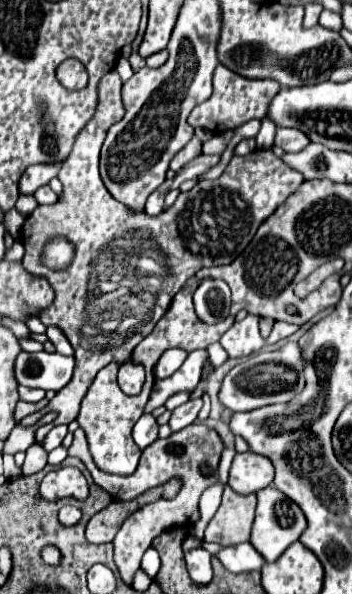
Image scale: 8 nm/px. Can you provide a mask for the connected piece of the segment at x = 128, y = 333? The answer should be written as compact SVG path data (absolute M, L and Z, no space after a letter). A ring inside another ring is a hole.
M115 69L101 77L97 95L99 99L93 119L89 119L83 131L77 133L73 151L59 171L63 183L61 197L53 205L39 205L25 217L21 229L25 245L25 257L21 263L25 271L33 277L47 277L55 291L53 303L37 317L47 327L59 327L75 349L75 371L71 381L45 409L21 419L23 425L37 425L43 415L51 411L57 413L53 423L37 429L37 441L43 441L51 427L61 423L69 425L77 417L79 403L95 375L113 361L121 365L121 390L127 395L139 394L145 382L145 370L131 361L131 351L147 335L145 325L149 325L151 333L155 323L165 315L175 293L199 269L231 263L249 245L259 225L305 181L299 171L293 171L287 163L275 157L273 147L255 149L245 157L233 157L221 177L199 181L191 191L181 193L169 209L161 211L161 215L151 217L145 215L145 211L129 211L129 207L109 195L97 169L105 133L113 121L123 117L121 79ZM53 235L65 235L77 245L73 265L67 271L53 271L41 261L45 241ZM147 239L155 241L157 247L153 249L157 251L149 251L151 247L147 247ZM153 253L159 259L147 259L147 255ZM165 269L169 275L165 275ZM159 271L161 275L157 275ZM89 347L105 347L105 351L89 351Z

